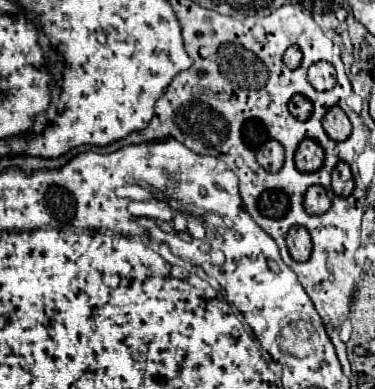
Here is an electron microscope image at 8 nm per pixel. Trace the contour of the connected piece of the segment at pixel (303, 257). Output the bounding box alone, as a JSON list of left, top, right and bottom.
[286,226,312,262]

